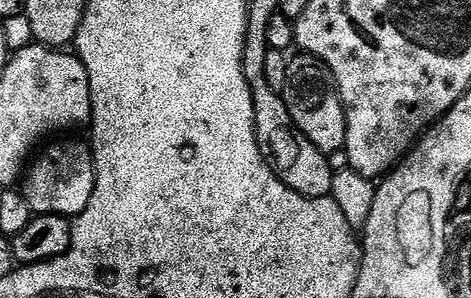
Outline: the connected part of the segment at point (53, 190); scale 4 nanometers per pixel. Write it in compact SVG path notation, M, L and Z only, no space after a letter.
M79 140L50 144L34 157L21 184L23 197L25 202L29 202L35 216L57 214L68 218L77 217L85 210L85 206L89 206L89 198L93 198L95 189L95 154L92 145L87 142L82 144Z

